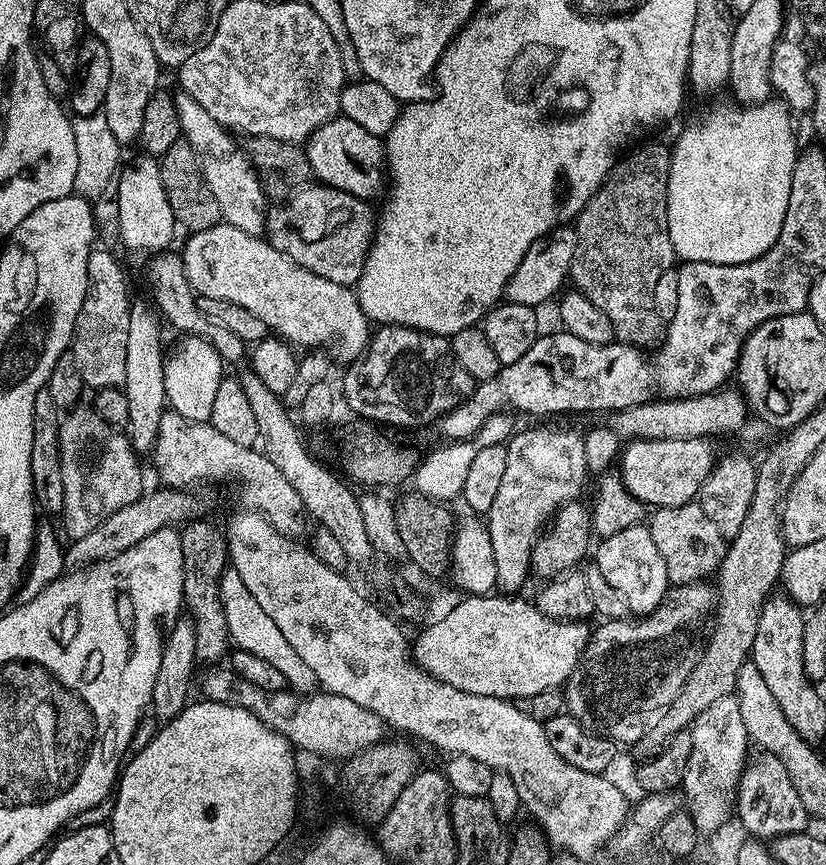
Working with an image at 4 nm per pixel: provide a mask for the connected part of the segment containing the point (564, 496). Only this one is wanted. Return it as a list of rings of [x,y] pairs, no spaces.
[[[528,428],[520,432],[512,441],[507,441],[508,461],[506,474],[498,486],[498,495],[494,497],[494,506],[486,514],[486,531],[490,534],[494,560],[496,562],[496,583],[504,594],[516,594],[528,580],[528,567],[533,567],[533,552],[536,541],[545,531],[546,525],[556,515],[563,504],[570,504],[581,499],[584,483],[590,479],[584,436],[572,428]]]

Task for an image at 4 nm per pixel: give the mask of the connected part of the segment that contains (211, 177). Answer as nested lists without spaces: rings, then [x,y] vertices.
[[[183,90],[177,91],[174,99],[183,139],[194,150],[204,181],[214,194],[214,200],[218,202],[221,221],[238,230],[246,230],[246,234],[251,236],[263,237],[266,232],[265,185],[254,171],[245,149],[241,145],[239,148],[236,145],[237,137],[218,122],[214,122],[214,118],[210,118],[210,114],[206,114],[206,110],[202,110],[202,106],[198,106],[198,102]]]

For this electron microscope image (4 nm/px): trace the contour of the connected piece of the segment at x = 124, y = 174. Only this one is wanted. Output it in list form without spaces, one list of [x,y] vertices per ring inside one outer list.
[[[147,154],[140,155],[128,168],[119,173],[116,182],[116,208],[118,210],[118,228],[125,246],[144,254],[158,254],[167,249],[178,230],[165,187],[162,186],[159,161]]]

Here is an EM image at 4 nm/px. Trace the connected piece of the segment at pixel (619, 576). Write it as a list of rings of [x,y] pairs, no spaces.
[[[641,522],[634,526],[626,526],[626,530],[618,530],[618,534],[610,534],[603,537],[595,545],[594,560],[596,556],[596,568],[599,579],[605,580],[622,598],[626,598],[626,606],[629,613],[643,618],[651,616],[653,612],[659,612],[664,601],[667,600],[670,591],[670,581],[666,568],[666,558],[662,556],[662,550],[658,550],[658,545],[654,542],[654,534],[650,534],[647,523]]]

